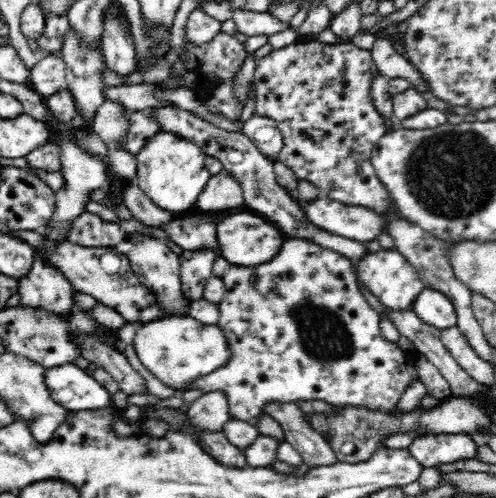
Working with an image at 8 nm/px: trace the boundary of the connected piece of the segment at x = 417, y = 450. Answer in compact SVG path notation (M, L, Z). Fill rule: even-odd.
M431 434L416 437L408 451L423 467L476 458L476 442L469 434Z

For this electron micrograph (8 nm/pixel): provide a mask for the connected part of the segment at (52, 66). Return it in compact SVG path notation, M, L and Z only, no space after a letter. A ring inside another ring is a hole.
M42 55L31 70L31 88L44 98L67 89L66 63L56 55Z

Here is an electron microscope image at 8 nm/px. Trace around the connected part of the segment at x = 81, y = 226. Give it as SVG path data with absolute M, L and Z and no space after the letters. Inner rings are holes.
M82 211L67 230L66 241L84 247L113 249L118 242L127 239L128 234L116 222L103 220L98 214Z

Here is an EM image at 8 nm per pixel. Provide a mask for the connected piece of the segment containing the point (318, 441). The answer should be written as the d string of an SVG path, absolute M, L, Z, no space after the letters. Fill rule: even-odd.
M270 402L264 406L264 410L280 423L285 440L301 454L304 464L309 468L339 461L328 441L310 427L303 410L296 403Z

